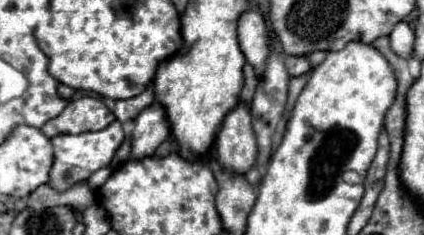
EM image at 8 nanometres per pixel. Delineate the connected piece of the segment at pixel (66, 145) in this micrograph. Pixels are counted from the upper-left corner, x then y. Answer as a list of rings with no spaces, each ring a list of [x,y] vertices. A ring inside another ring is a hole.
[[[111,122],[107,128],[99,132],[83,132],[83,134],[61,134],[51,138],[53,150],[55,150],[55,160],[49,172],[47,186],[55,186],[55,190],[69,190],[71,186],[85,182],[95,170],[105,168],[111,164],[111,158],[115,156],[117,148],[123,144],[125,132],[121,128],[121,122]]]

